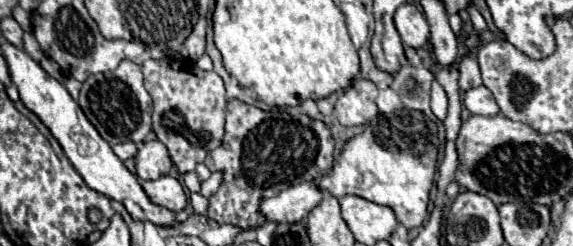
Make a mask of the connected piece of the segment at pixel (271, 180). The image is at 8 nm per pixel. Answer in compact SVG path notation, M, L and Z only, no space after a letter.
M230 100L226 106L226 134L222 144L208 152L208 158L204 164L214 172L222 170L224 180L220 190L210 196L210 208L208 208L208 218L216 220L218 224L234 224L242 230L248 228L258 228L260 224L266 222L264 214L260 212L260 202L264 198L272 198L286 190L288 186L294 186L296 182L304 180L316 180L322 178L334 162L334 138L330 134L330 128L322 120L312 120L306 116L306 120L298 120L290 116L282 108L272 108L272 110L260 110L258 106L244 104L240 100Z

